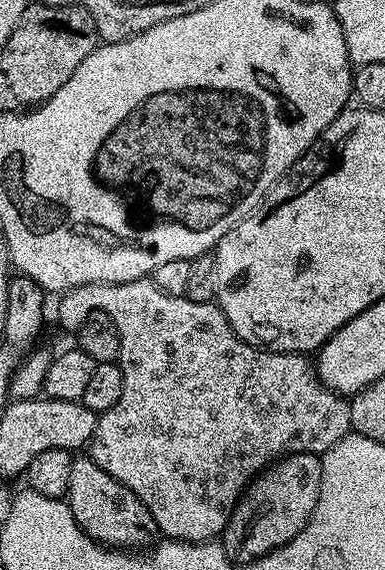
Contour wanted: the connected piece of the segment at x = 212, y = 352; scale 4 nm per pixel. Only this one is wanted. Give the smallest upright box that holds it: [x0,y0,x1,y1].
[58,278,351,543]

